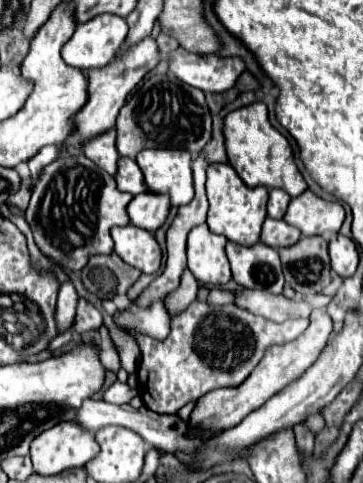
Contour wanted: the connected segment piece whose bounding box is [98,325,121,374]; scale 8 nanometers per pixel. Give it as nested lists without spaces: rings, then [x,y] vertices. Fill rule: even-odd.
[[[102,325],[98,330],[101,339],[100,360],[106,369],[111,370],[115,374],[121,368],[118,352],[111,340],[108,329]]]

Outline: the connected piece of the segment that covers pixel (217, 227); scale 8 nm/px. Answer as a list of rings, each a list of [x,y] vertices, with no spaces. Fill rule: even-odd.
[[[214,163],[208,167],[208,181],[206,181],[206,195],[208,195],[208,227],[216,235],[224,235],[228,241],[238,245],[250,247],[258,243],[260,229],[266,219],[266,203],[268,203],[268,189],[266,187],[246,187],[238,173],[228,163]]]

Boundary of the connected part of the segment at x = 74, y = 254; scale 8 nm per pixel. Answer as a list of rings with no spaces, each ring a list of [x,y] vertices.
[[[62,155],[46,165],[34,181],[24,217],[42,255],[64,269],[78,273],[88,263],[90,255],[112,253],[114,243],[110,229],[114,225],[130,223],[126,213],[130,201],[132,195],[118,191],[114,177],[102,171],[86,155]]]

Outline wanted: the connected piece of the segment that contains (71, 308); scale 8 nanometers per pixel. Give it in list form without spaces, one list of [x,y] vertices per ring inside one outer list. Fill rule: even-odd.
[[[64,283],[60,287],[58,293],[58,303],[56,303],[56,325],[58,325],[58,333],[64,333],[66,329],[72,327],[74,323],[74,311],[76,311],[76,301],[78,301],[78,293],[74,289],[72,283]]]

